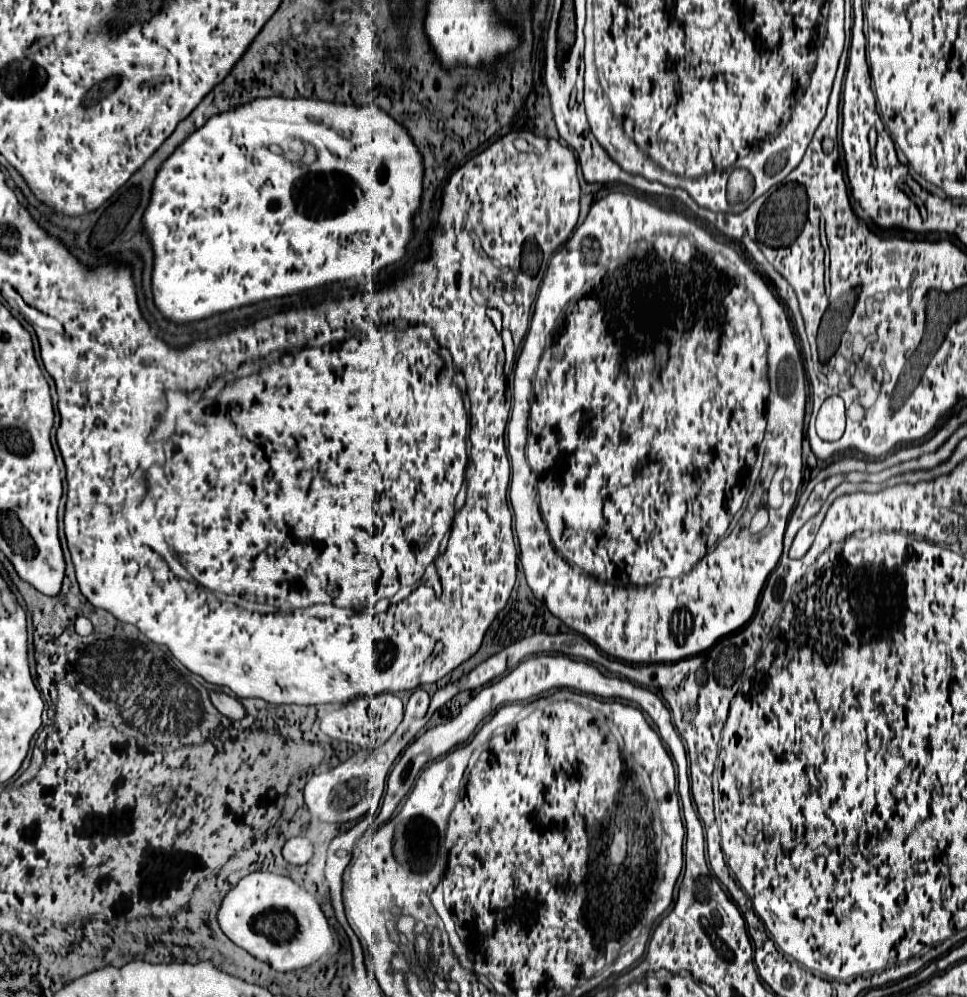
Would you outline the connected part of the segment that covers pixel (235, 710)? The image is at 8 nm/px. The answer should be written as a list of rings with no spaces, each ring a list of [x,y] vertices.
[[[211,693],[213,705],[229,719],[243,719],[245,717],[245,707],[241,705],[239,699],[225,695],[225,693]]]

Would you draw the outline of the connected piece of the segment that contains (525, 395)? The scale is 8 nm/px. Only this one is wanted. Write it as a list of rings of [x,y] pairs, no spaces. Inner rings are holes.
[[[609,193],[607,197],[593,203],[583,225],[579,225],[573,231],[573,235],[563,243],[563,247],[551,259],[547,275],[541,283],[541,289],[535,301],[535,311],[531,317],[529,331],[523,339],[520,354],[514,370],[513,400],[510,401],[511,410],[505,429],[505,445],[510,461],[507,499],[513,512],[514,540],[516,536],[521,547],[521,563],[525,569],[527,585],[531,587],[533,595],[539,601],[543,601],[547,609],[555,617],[559,617],[569,629],[585,635],[609,657],[615,657],[627,663],[675,663],[679,659],[687,659],[707,651],[717,639],[741,629],[753,617],[765,579],[775,569],[781,557],[783,533],[787,527],[789,513],[795,505],[797,487],[803,477],[801,445],[803,445],[805,399],[807,399],[805,369],[801,361],[801,351],[791,331],[785,305],[775,295],[767,279],[752,268],[734,245],[716,240],[695,219],[683,212],[663,209],[635,194]],[[641,239],[643,239],[643,249],[635,253],[635,259],[633,259],[633,253],[629,251],[625,259],[617,259],[623,249],[627,249],[631,243]],[[763,435],[765,435],[765,455],[769,463],[785,465],[787,477],[791,479],[793,487],[789,495],[785,495],[783,507],[769,509],[769,527],[763,531],[760,538],[749,533],[749,522],[741,520],[732,532],[717,543],[715,549],[712,552],[709,551],[707,555],[707,549],[713,547],[715,541],[727,531],[731,519],[743,505],[747,485],[749,485],[749,473],[757,461],[757,449],[759,449],[759,443],[763,441]]]

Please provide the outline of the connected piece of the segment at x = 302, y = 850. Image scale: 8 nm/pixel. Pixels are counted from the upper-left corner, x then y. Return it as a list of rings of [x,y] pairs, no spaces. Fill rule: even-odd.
[[[293,837],[285,843],[283,857],[287,863],[303,865],[313,857],[313,843],[307,837]]]

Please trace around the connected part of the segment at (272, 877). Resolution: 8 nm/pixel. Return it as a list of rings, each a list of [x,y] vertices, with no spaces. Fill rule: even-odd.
[[[255,871],[241,879],[223,899],[217,917],[223,933],[235,945],[281,973],[319,961],[333,945],[333,931],[317,899],[293,879],[267,871]]]

